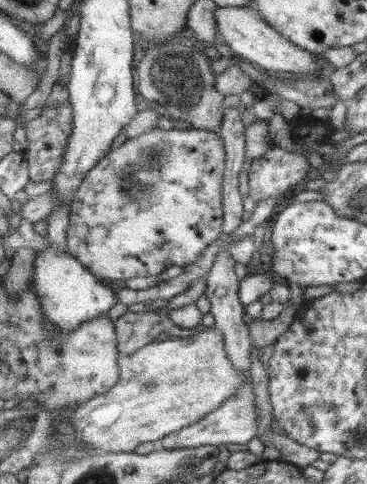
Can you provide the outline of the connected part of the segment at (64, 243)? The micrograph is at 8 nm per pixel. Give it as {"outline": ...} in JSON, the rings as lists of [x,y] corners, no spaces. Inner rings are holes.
{"outline":[[[67,205],[57,208],[48,218],[50,226],[46,238],[52,246],[38,253],[33,274],[33,289],[41,300],[45,316],[63,332],[79,330],[83,323],[107,314],[119,301],[116,293],[103,285],[89,268],[69,251],[71,216],[72,206]]]}

